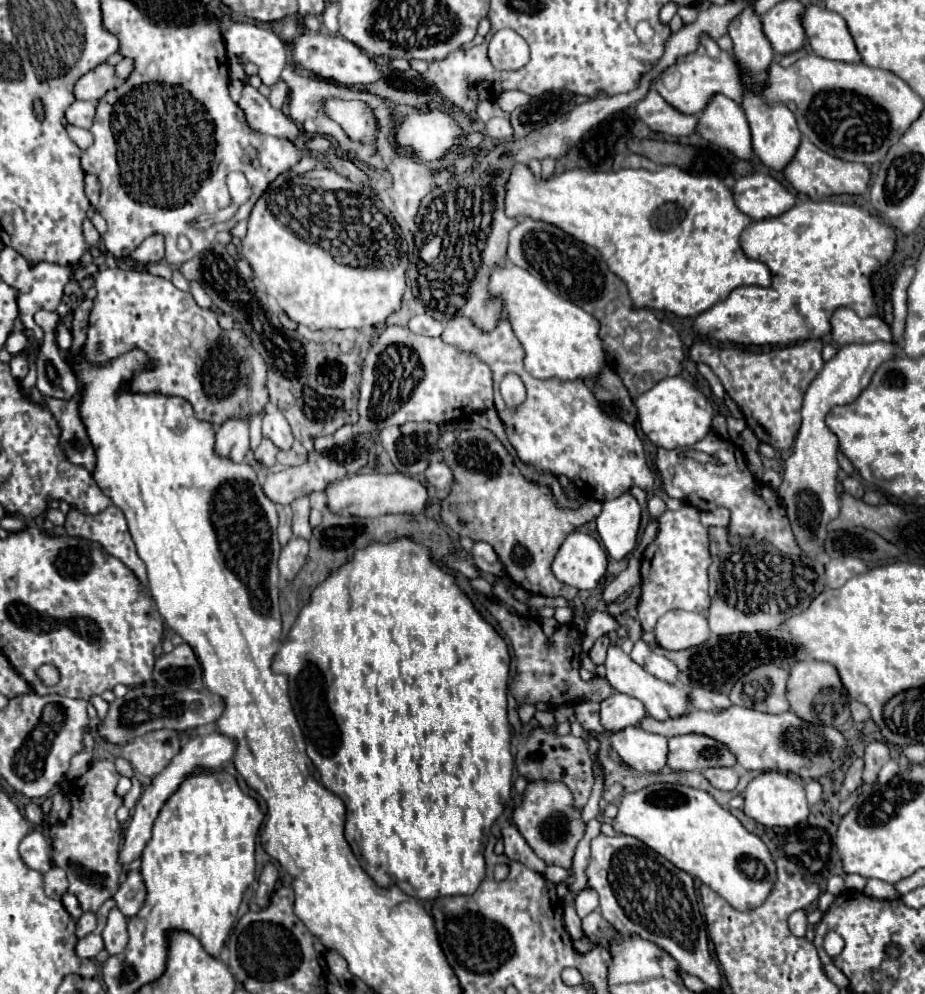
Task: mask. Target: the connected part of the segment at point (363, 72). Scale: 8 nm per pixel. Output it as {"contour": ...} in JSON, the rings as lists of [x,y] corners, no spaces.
{"contour":[[[304,32],[300,38],[294,40],[292,48],[292,60],[306,70],[314,72],[320,78],[334,80],[338,84],[370,84],[380,78],[380,72],[370,56],[366,56],[356,44],[340,38],[340,36],[330,36],[330,34],[314,34],[314,32]]]}

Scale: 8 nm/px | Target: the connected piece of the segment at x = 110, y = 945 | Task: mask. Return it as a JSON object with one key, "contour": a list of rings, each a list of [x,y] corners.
{"contour":[[[112,908],[110,914],[108,914],[108,924],[102,932],[102,940],[104,940],[104,948],[110,952],[110,954],[120,954],[124,950],[124,946],[128,944],[128,920],[126,916],[118,910],[118,908]]]}

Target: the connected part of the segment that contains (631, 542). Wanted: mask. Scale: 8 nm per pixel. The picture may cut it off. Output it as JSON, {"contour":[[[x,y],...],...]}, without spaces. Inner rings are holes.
{"contour":[[[630,492],[604,502],[596,524],[604,548],[614,560],[622,560],[634,550],[640,528],[640,512],[640,504]]]}

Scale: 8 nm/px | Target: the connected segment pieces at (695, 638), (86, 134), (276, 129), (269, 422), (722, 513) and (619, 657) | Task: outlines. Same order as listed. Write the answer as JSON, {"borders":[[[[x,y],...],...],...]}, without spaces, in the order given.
{"borders":[[[[686,610],[666,612],[658,620],[654,634],[658,644],[666,650],[684,650],[700,646],[710,638],[706,616]]],[[[66,126],[68,130],[68,136],[82,148],[86,150],[90,144],[92,144],[92,134],[90,130],[84,130],[84,128],[78,128],[78,126]]],[[[250,84],[244,86],[238,106],[244,112],[248,126],[252,126],[254,130],[258,130],[262,134],[288,138],[288,140],[294,140],[300,136],[298,126],[288,116],[284,116],[280,110],[274,110],[270,106],[270,102]]],[[[266,412],[266,416],[262,418],[262,434],[268,436],[278,448],[284,450],[288,450],[294,442],[290,426],[280,412]]],[[[716,508],[716,510],[708,510],[708,512],[702,512],[700,514],[700,520],[704,526],[722,526],[726,528],[728,522],[730,522],[730,512],[726,508]]],[[[610,646],[608,648],[608,658],[606,658],[606,678],[612,684],[614,690],[628,694],[636,700],[640,700],[646,708],[646,712],[656,718],[656,720],[664,720],[664,718],[678,718],[680,714],[686,714],[690,710],[690,702],[688,702],[688,692],[684,688],[678,688],[674,684],[668,684],[664,680],[658,680],[656,676],[648,674],[642,666],[638,666],[628,654],[622,652],[620,646]]]]}

